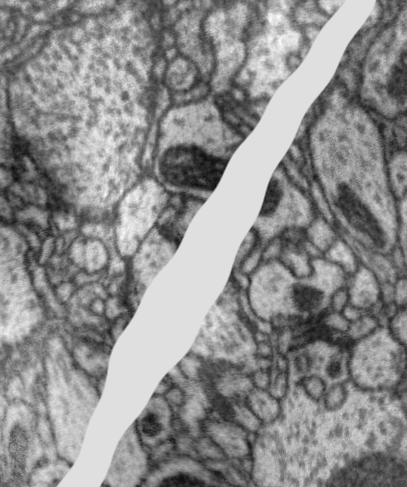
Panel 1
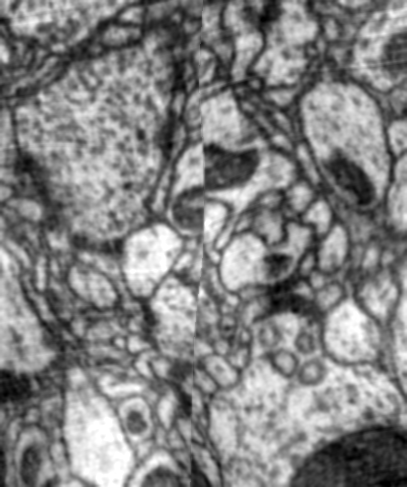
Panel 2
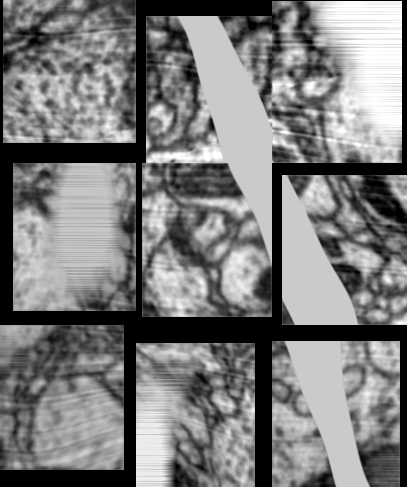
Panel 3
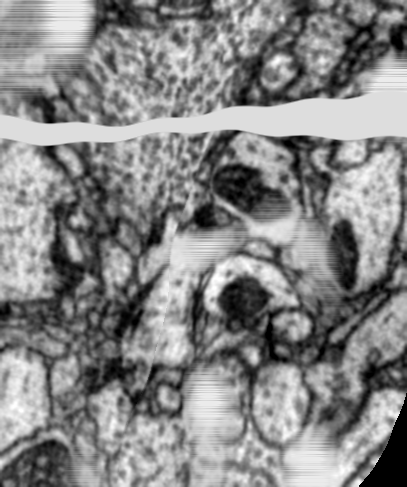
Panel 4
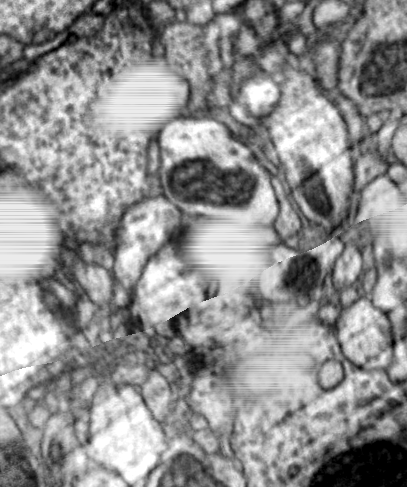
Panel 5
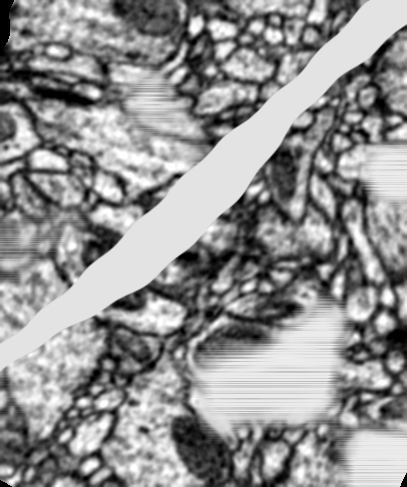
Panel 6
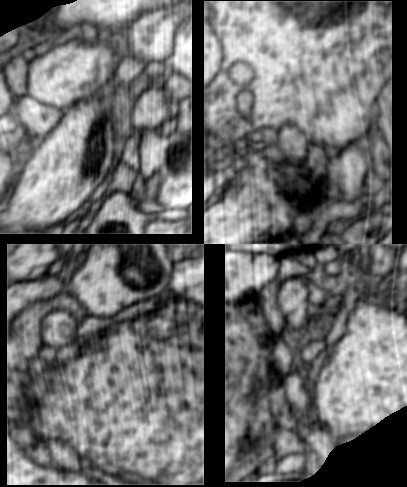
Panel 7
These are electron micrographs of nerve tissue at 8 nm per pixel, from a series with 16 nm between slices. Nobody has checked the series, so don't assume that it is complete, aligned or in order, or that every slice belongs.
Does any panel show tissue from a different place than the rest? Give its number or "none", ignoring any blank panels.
6

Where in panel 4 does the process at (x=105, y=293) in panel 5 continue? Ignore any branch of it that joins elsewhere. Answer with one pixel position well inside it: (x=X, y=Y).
(x=117, y=268)

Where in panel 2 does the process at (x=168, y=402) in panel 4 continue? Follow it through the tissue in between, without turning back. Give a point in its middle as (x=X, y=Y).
(x=216, y=367)

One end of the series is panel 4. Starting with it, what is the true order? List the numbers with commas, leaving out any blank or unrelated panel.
4, 5, 3, 7, 1, 2

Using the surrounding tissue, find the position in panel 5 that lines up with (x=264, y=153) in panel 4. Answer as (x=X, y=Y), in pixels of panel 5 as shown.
(x=199, y=136)

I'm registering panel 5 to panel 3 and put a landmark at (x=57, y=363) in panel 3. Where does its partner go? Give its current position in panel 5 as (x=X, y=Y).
(x=103, y=370)

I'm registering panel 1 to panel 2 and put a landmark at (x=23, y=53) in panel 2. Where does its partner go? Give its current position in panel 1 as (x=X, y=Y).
(x=6, y=22)

